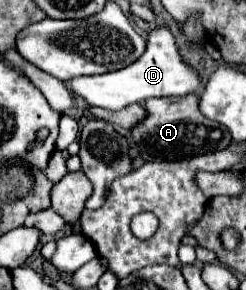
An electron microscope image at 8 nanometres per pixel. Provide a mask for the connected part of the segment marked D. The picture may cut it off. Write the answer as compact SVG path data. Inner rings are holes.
M153 28L147 38L147 50L143 56L133 62L131 66L99 76L79 76L73 78L69 84L69 90L73 96L83 96L91 106L101 106L107 110L121 110L133 102L145 102L153 96L187 96L197 94L201 88L201 76L199 72L187 64L181 54L179 46L175 42L175 36L169 28Z

